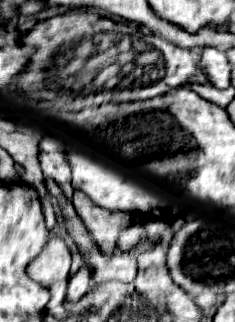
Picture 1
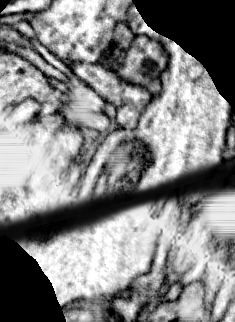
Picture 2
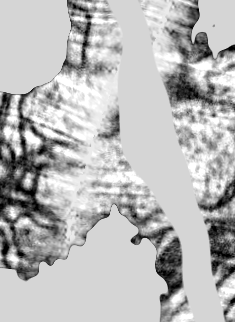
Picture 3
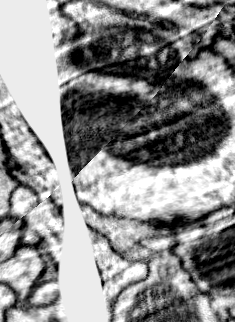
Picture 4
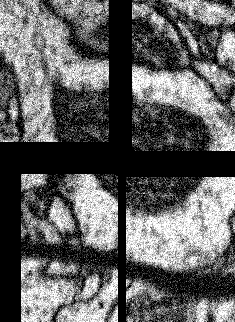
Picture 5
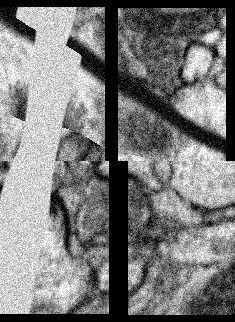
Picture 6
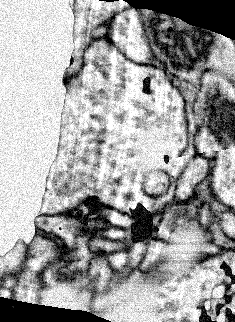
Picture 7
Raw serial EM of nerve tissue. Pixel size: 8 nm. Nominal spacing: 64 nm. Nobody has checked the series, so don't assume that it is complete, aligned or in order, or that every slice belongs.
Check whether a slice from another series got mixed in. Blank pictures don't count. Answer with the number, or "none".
2

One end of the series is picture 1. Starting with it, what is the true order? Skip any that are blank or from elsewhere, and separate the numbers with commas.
1, 4, 5, 6, 7, 3

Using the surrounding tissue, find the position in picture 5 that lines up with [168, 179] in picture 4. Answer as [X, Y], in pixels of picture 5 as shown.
[147, 230]

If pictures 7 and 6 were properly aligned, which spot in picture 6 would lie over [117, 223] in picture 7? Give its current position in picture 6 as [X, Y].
[86, 160]

